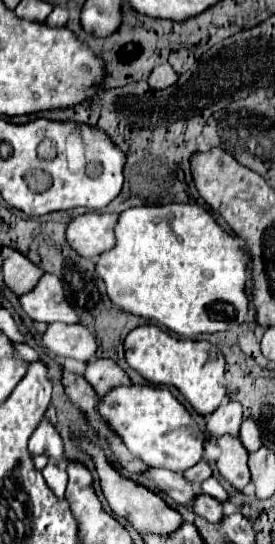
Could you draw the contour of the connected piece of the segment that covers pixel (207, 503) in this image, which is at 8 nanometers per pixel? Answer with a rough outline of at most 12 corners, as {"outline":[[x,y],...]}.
{"outline":[[207,494],[197,496],[193,512],[213,524],[225,518],[223,504]]}

